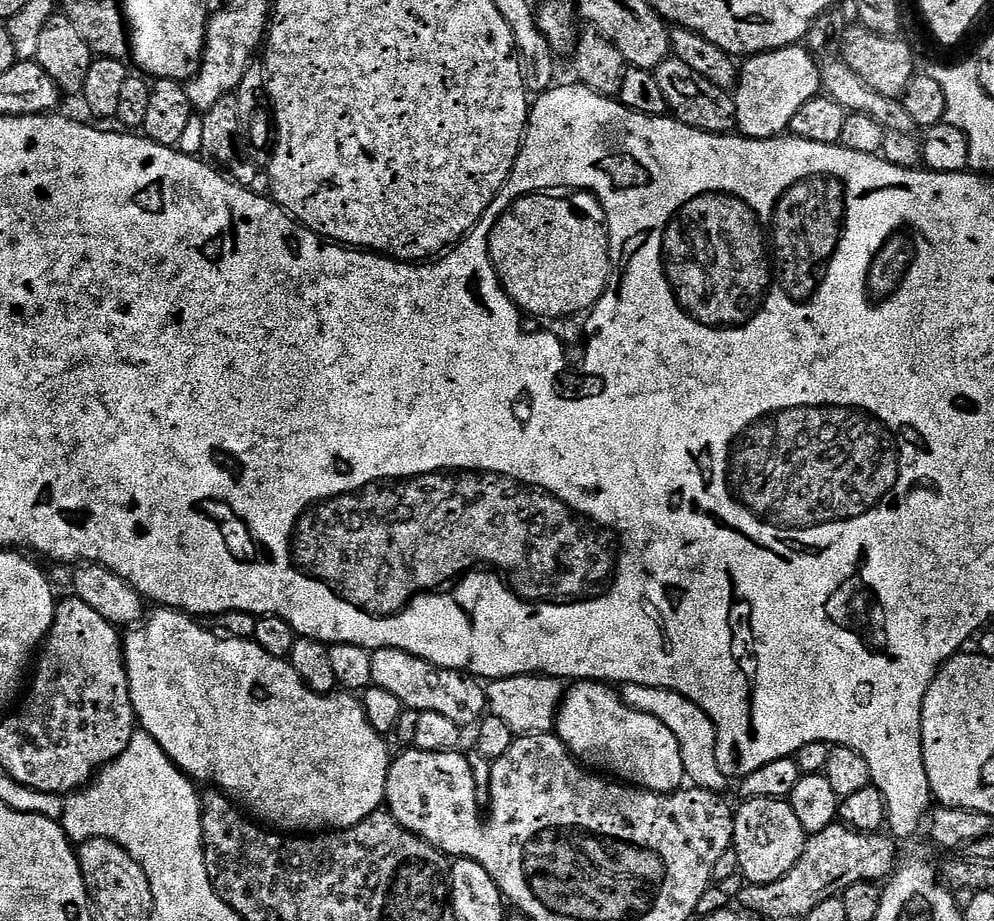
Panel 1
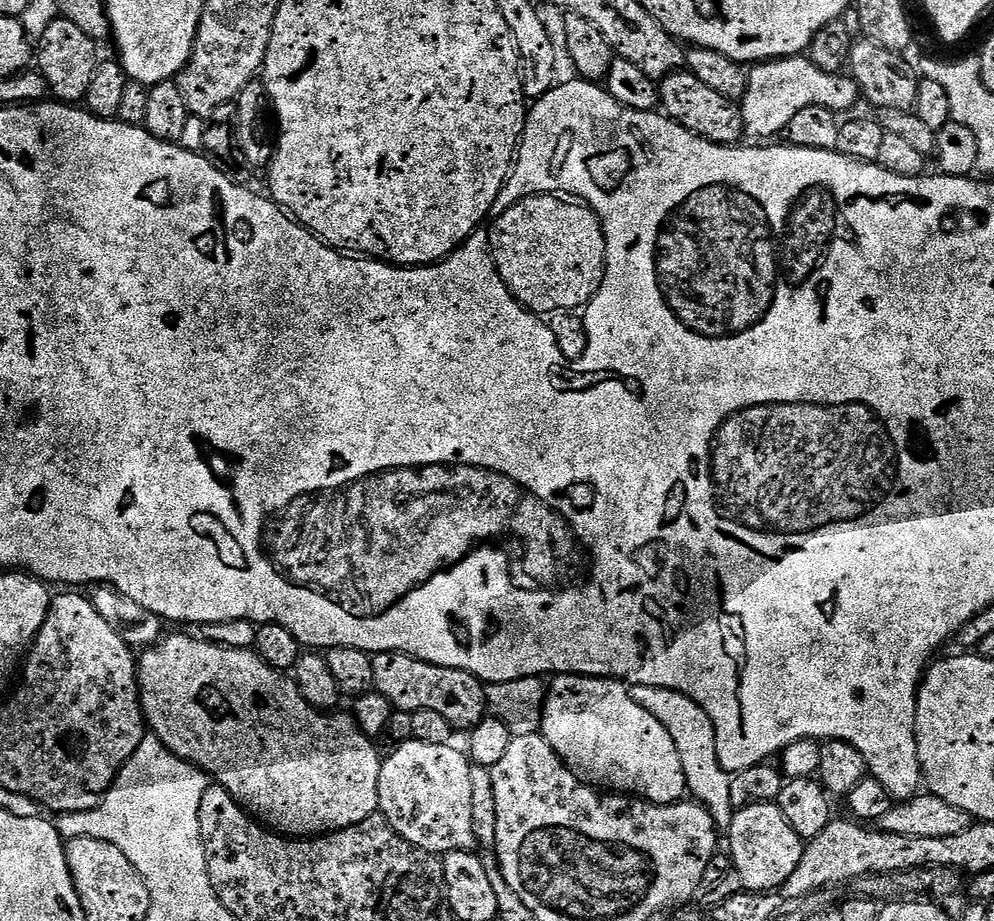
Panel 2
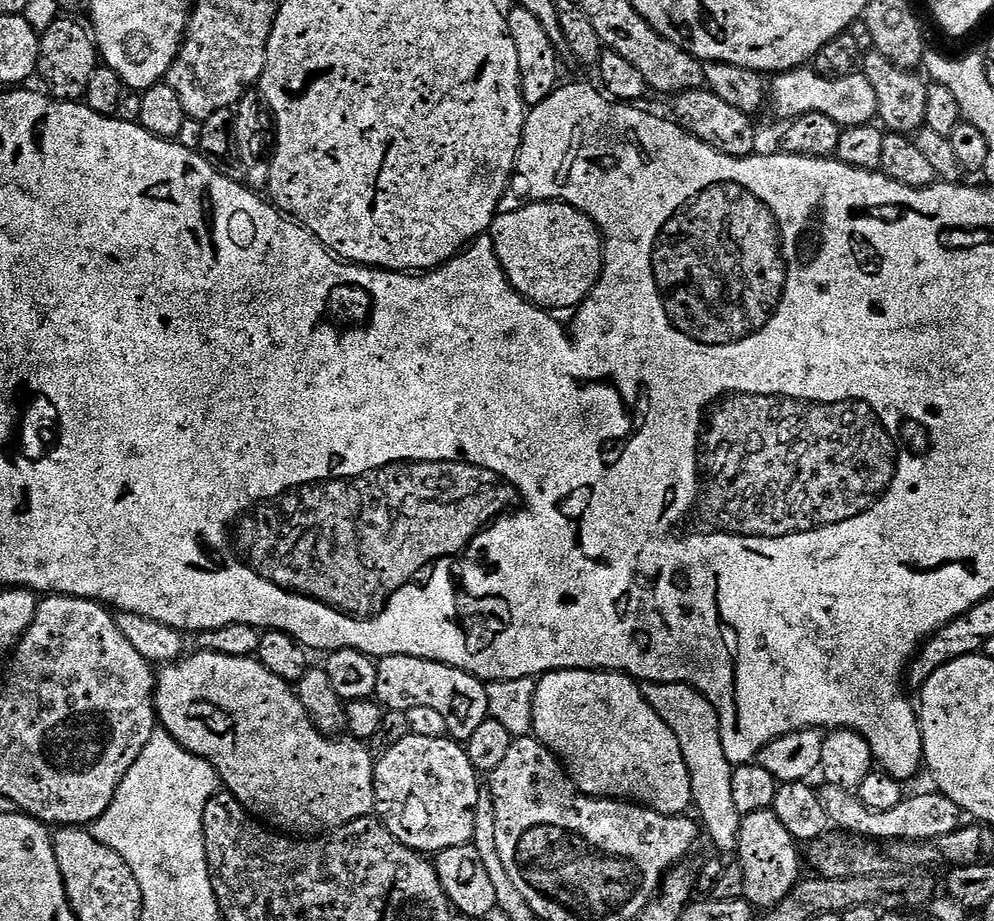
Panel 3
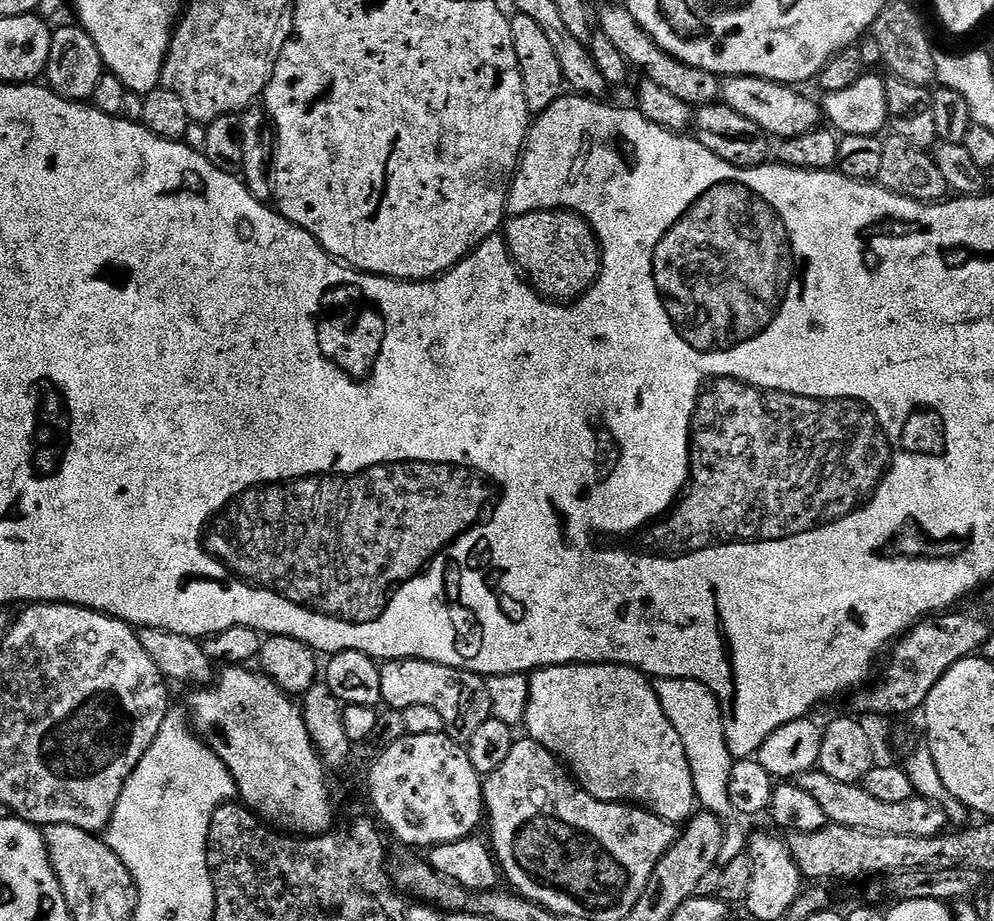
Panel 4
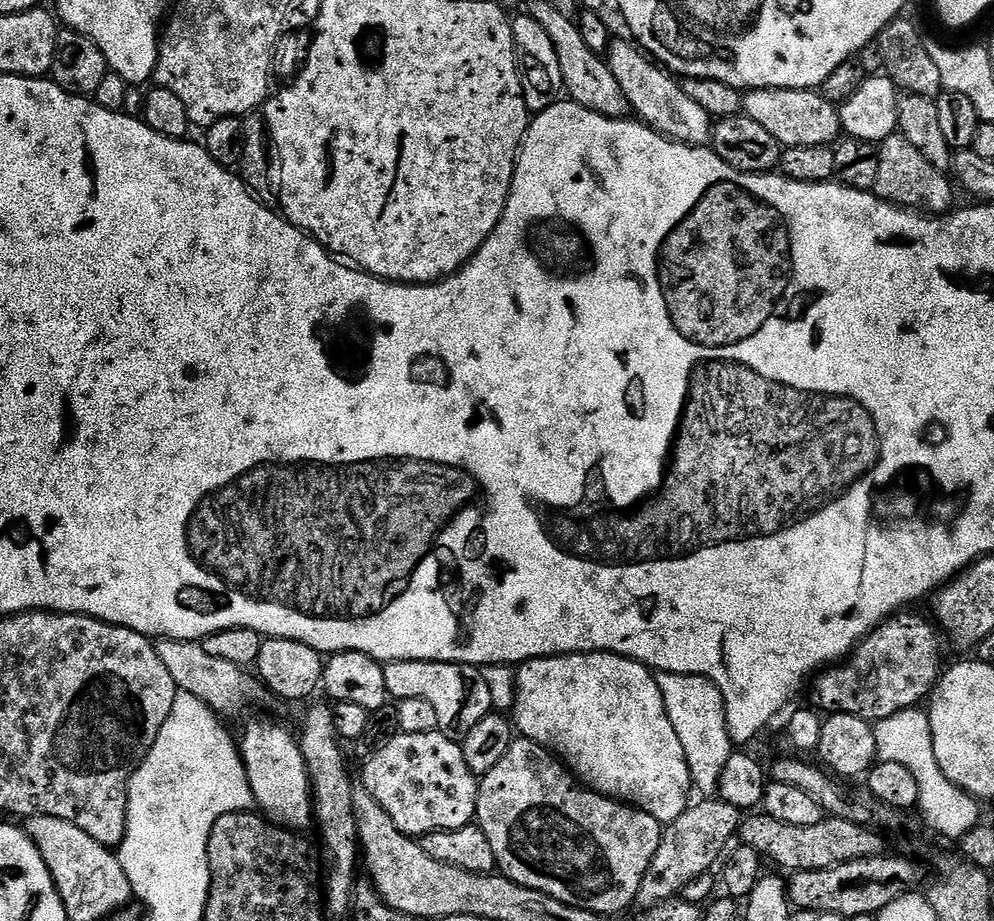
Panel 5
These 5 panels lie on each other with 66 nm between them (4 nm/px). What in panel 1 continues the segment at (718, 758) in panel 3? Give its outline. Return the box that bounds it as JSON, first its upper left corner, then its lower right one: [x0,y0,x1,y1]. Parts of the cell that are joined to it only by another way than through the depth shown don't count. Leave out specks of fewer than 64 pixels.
[618,684,726,794]

